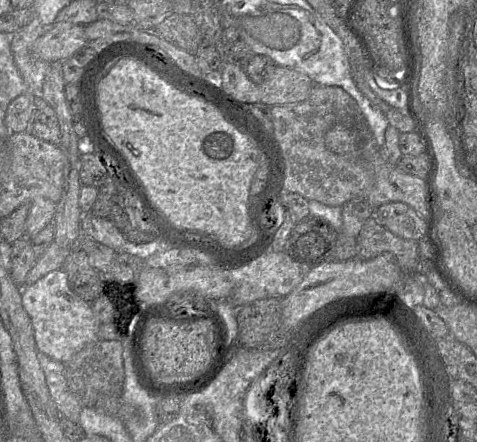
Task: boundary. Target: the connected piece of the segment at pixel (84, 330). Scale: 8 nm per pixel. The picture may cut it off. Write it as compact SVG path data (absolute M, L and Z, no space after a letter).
M63 269L49 272L31 286L22 286L22 305L34 331L36 347L50 358L67 362L88 343L97 339L99 325L91 308L71 289Z

